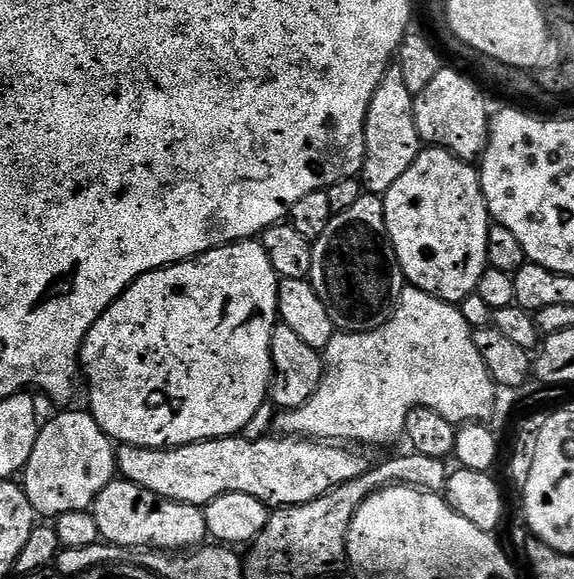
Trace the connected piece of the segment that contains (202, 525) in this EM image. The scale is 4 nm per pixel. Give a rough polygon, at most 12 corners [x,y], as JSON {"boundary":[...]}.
{"boundary":[[121,478],[92,511],[99,537],[123,550],[199,547],[199,505]]}

